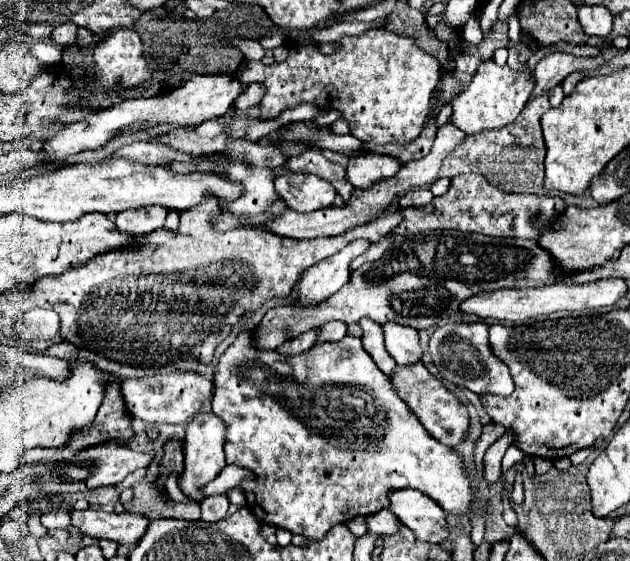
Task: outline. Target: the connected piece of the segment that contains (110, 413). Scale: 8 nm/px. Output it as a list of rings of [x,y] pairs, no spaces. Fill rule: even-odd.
[[[107,384],[107,392],[103,396],[103,402],[99,406],[99,412],[93,420],[93,424],[87,424],[87,428],[79,428],[79,432],[75,432],[75,436],[71,436],[71,440],[67,442],[67,446],[63,450],[31,450],[27,452],[27,456],[23,456],[23,466],[25,464],[37,464],[37,462],[47,462],[47,460],[53,460],[53,462],[67,462],[71,460],[75,454],[79,454],[81,450],[85,448],[91,448],[95,444],[101,444],[105,440],[111,440],[111,438],[119,438],[119,440],[133,440],[135,432],[133,432],[133,426],[131,426],[131,414],[127,412],[125,404],[123,404],[123,396],[121,396],[121,384]]]

